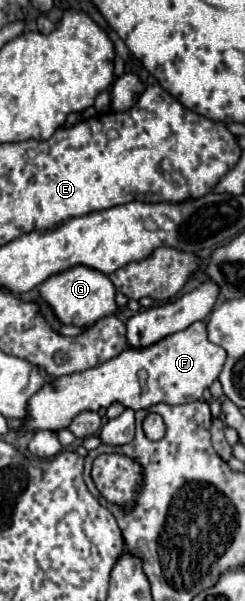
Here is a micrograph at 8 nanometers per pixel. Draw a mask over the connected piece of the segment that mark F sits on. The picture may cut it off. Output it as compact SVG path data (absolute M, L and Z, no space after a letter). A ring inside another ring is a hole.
M204 321L192 323L188 329L172 333L158 343L144 349L124 349L118 357L98 365L96 369L88 369L84 373L58 377L54 385L46 385L36 393L28 405L30 417L20 427L20 433L26 431L42 431L42 429L62 429L66 427L74 415L82 411L98 411L100 407L110 407L114 401L122 403L128 409L146 409L158 403L192 403L202 399L202 393L216 381L222 371L226 353L222 347L214 345L206 337ZM138 371L146 371L146 385L140 385Z

